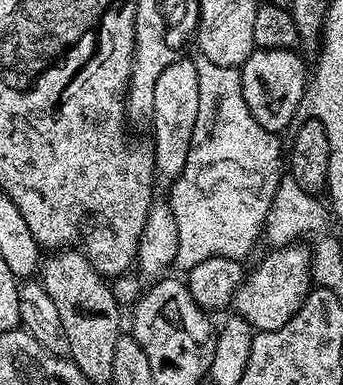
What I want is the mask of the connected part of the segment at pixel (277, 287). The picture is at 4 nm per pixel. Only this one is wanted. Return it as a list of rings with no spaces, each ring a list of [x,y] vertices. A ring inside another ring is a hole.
[[[290,244],[268,251],[270,254],[251,273],[244,275],[231,303],[236,315],[245,318],[254,331],[283,328],[301,310],[311,289],[311,254],[301,244]]]

